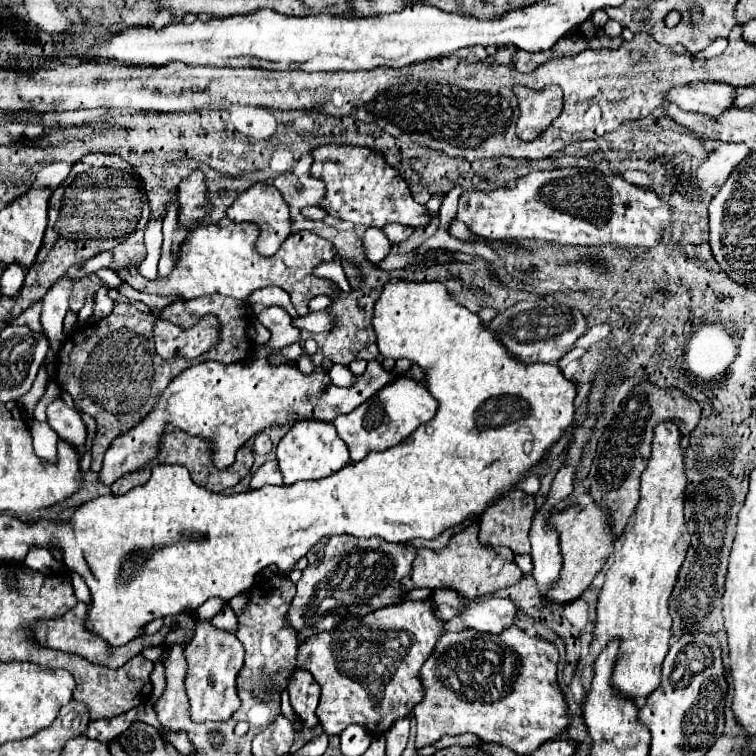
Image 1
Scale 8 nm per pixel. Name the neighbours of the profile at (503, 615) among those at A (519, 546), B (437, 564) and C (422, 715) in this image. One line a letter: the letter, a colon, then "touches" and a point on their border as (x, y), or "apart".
A: apart
B: touches (475, 599)
C: touches (489, 632)

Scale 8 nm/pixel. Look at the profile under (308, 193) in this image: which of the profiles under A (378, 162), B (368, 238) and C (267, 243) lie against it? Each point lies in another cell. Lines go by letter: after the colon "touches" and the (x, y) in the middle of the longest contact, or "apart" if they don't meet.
A: touches (323, 185)
B: apart
C: touches (280, 193)

